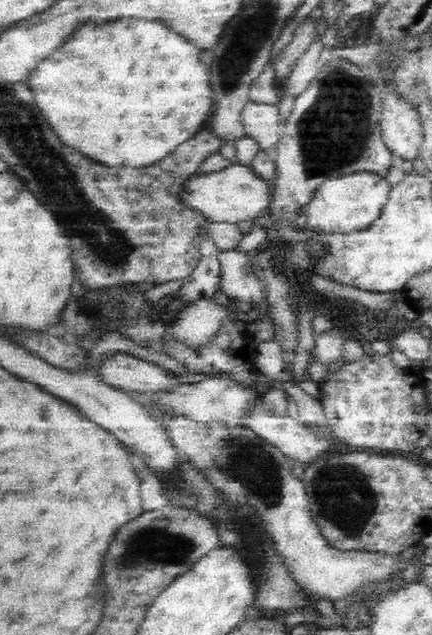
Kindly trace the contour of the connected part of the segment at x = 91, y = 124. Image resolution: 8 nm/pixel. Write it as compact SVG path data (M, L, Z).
M123 17L111 26L83 30L75 42L65 44L55 52L55 58L43 62L29 88L45 118L67 146L79 148L107 166L151 166L201 132L211 114L207 110L211 106L211 90L205 86L205 66L197 52L199 48L193 42L159 21Z

